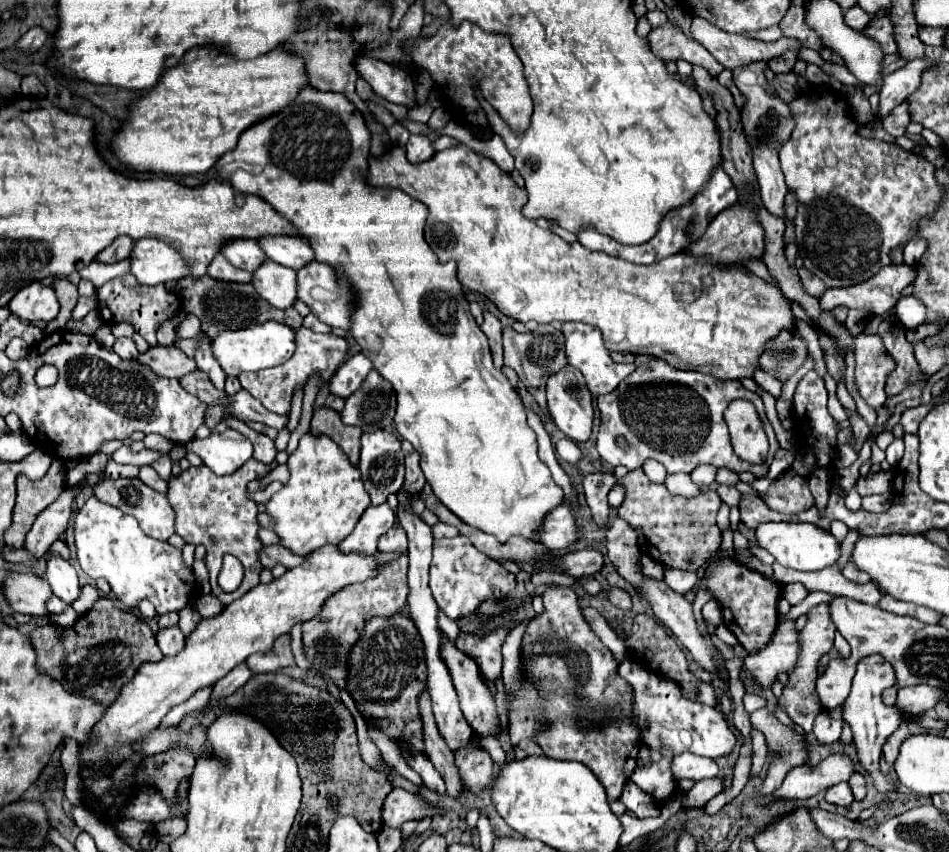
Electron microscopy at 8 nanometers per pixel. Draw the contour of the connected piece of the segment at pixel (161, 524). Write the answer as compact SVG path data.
M125 477L125 479L115 479L115 481L113 479L101 479L93 487L93 493L103 503L109 503L113 507L119 507L127 515L133 515L139 521L139 527L143 529L143 533L149 535L149 537L153 537L153 539L167 541L175 533L175 511L169 505L167 495L151 489L149 485L145 485L137 477L133 477L133 479L127 479Z

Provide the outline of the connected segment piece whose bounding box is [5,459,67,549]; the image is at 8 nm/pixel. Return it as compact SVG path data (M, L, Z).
M55 459L47 475L39 481L29 481L25 475L17 477L17 505L13 509L13 523L5 533L5 543L9 547L21 549L35 515L39 515L65 491L65 473L61 473L59 467L61 461Z

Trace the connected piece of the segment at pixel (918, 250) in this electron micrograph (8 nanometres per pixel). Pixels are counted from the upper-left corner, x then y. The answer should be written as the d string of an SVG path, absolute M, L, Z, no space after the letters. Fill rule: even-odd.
M911 239L911 241L905 245L905 249L903 249L905 263L907 263L907 265L915 265L915 263L921 259L921 255L925 253L925 249L927 249L927 245L925 245L923 239Z

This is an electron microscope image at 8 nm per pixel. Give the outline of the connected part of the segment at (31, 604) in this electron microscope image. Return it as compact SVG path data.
M9 573L3 581L3 589L13 611L31 617L49 617L47 601L53 597L53 591L45 579L25 573Z

